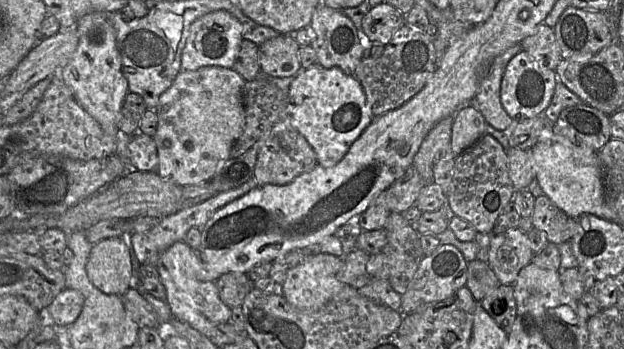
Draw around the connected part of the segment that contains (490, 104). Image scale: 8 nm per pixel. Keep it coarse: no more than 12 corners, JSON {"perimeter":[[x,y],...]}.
{"perimeter":[[516,44],[494,58],[471,105],[499,131],[513,119],[501,103],[502,77]]}

